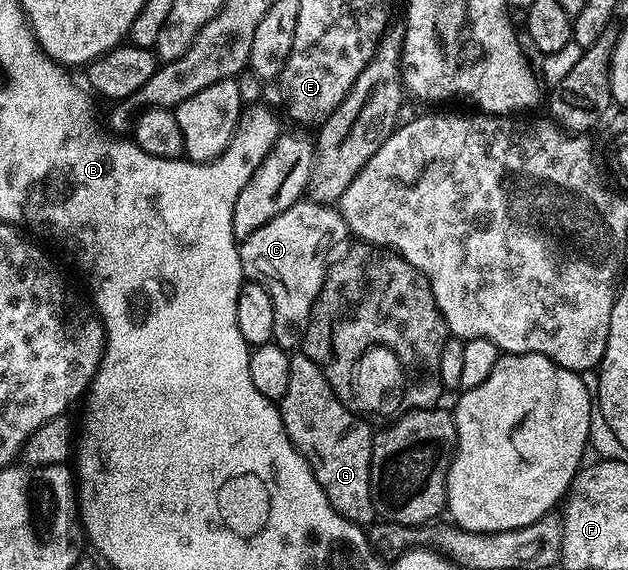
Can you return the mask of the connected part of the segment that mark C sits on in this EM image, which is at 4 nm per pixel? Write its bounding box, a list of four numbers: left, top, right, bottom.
[238,200,347,352]

